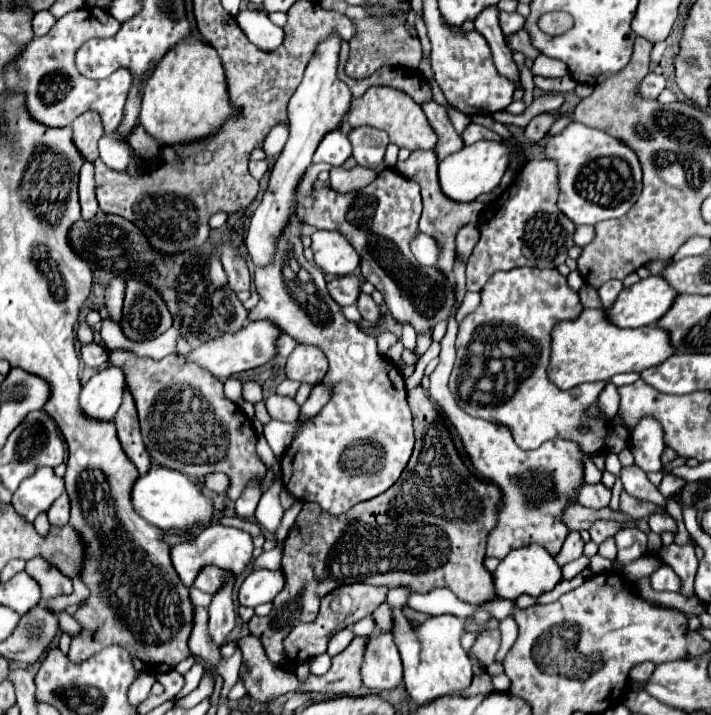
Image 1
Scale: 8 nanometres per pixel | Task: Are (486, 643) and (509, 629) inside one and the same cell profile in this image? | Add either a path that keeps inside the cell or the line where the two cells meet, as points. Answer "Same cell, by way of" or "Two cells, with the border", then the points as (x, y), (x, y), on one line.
Two cells, with the border (495, 662), (496, 653), (498, 652), (498, 649), (500, 649), (501, 645), (501, 631), (499, 629)

